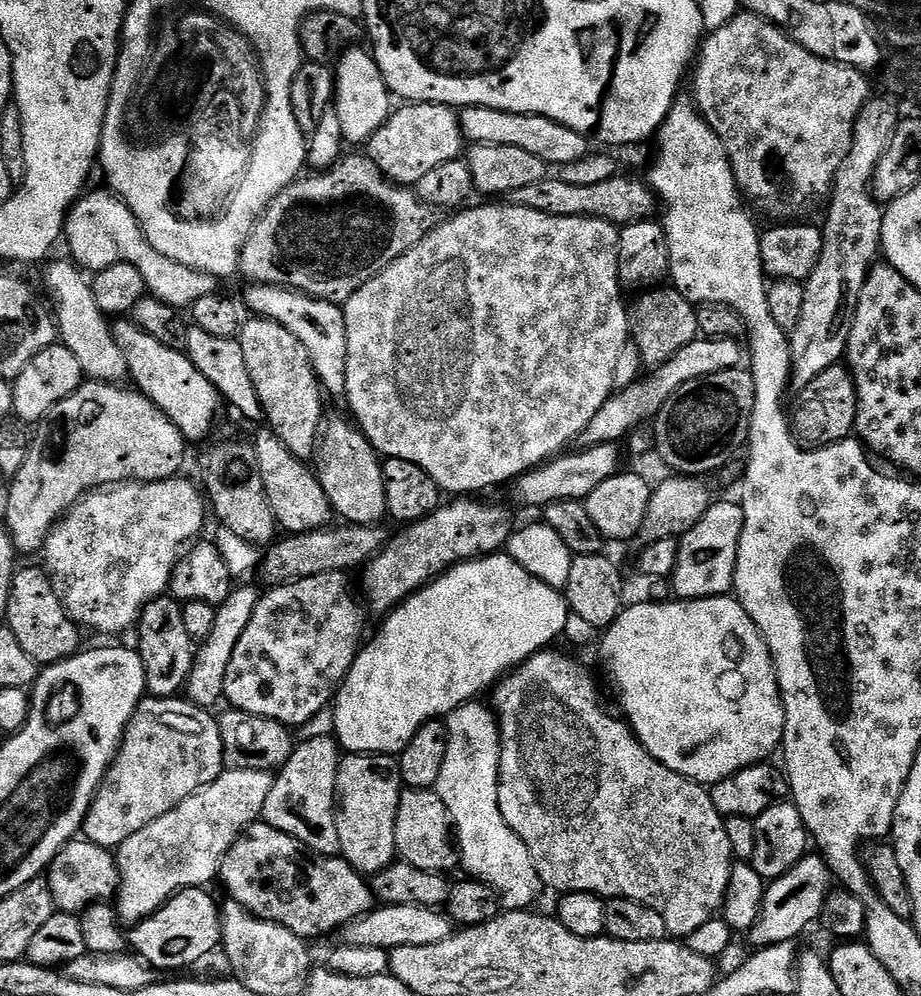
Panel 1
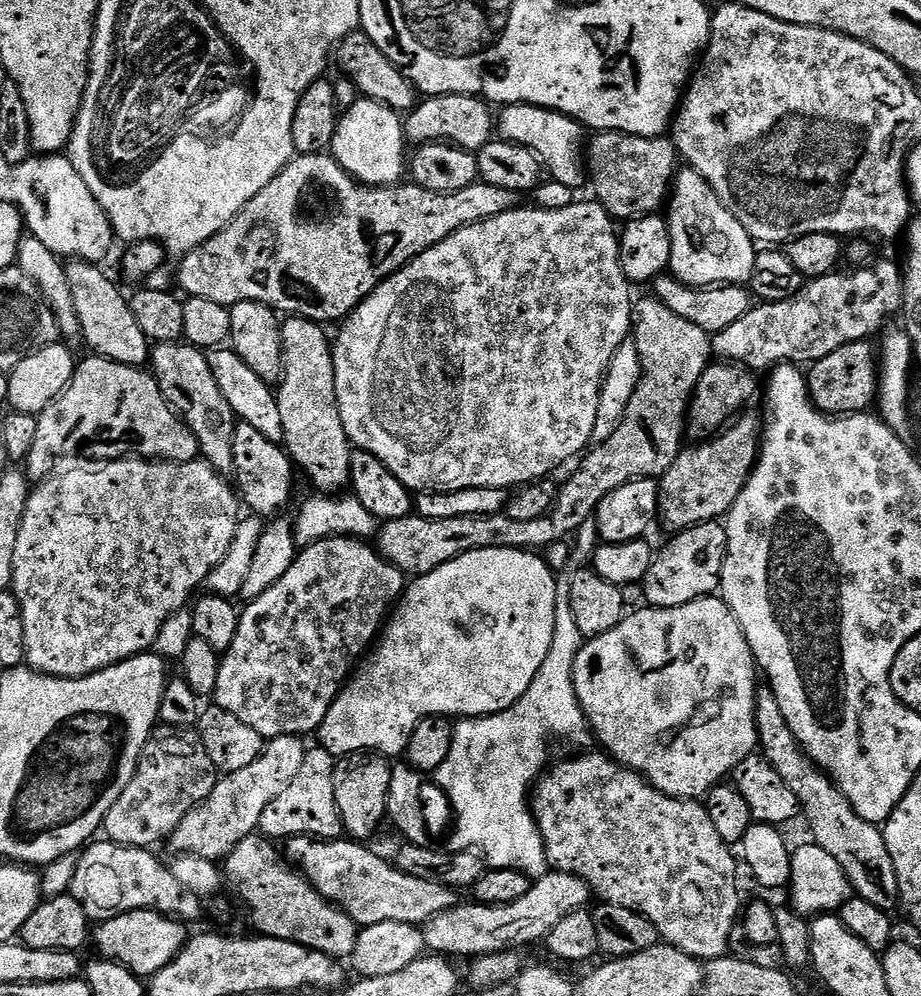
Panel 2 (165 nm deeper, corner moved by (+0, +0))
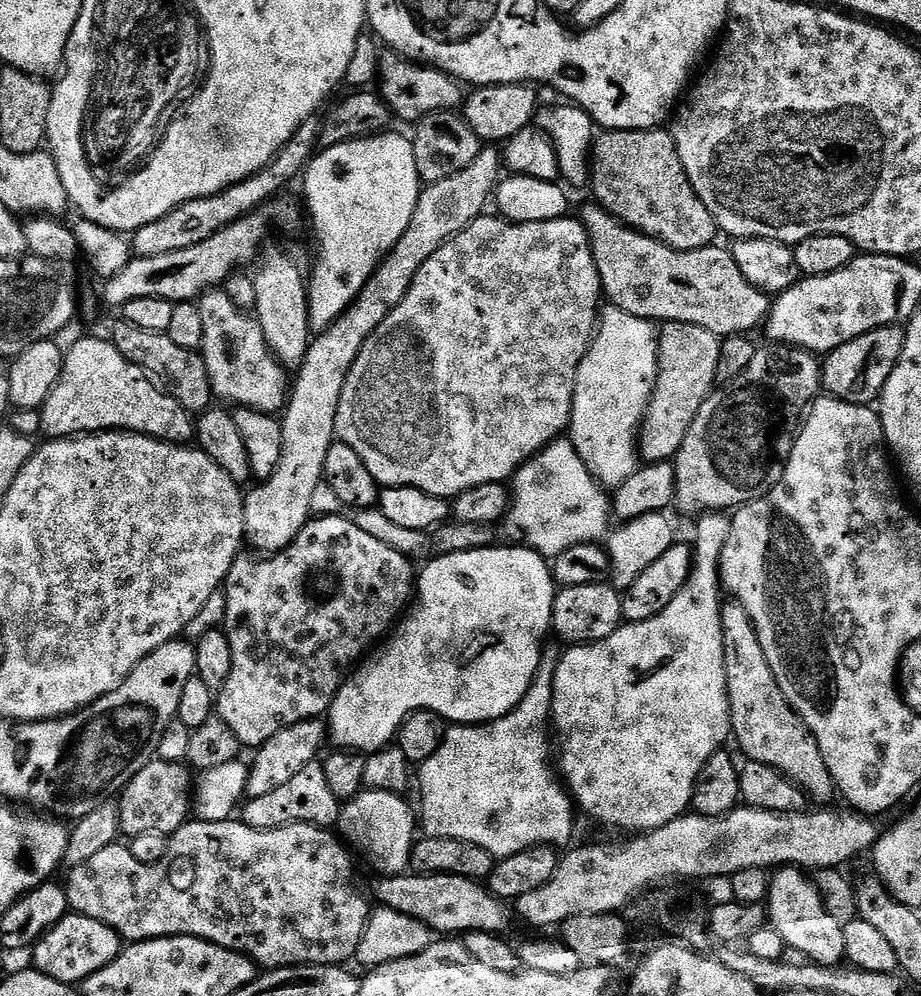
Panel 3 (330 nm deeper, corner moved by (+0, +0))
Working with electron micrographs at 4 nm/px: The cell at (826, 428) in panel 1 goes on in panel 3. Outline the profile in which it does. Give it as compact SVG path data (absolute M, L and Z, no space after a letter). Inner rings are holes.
M891 324L870 330L827 353L822 360L823 391L829 397L851 404L875 405L884 392L890 374L894 374L894 366L898 366L898 358L902 358L904 334L903 327Z

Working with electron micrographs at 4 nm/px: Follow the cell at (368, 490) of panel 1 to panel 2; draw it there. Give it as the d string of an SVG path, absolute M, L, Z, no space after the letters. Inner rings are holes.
M294 315L281 323L280 379L275 394L282 413L282 444L293 465L308 475L317 493L336 494L349 487L354 445L342 426L342 414L338 414L330 336L320 328L323 327L317 321Z

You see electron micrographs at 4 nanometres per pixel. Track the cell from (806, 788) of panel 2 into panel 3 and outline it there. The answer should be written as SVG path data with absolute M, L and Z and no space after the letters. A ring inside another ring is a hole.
M728 603L721 607L720 617L734 744L736 740L748 760L774 766L774 770L793 780L813 805L831 805L828 803L838 796L836 783L830 770L826 770L826 758L822 758L814 734L786 702L778 678L774 678L774 670L770 670L770 662L766 662L766 654L762 654L762 642L758 642L750 614L746 614L742 605Z

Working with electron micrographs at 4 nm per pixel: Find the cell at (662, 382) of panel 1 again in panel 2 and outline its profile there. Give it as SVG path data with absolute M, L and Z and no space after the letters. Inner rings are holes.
M878 260L871 266L857 267L860 268L857 272L848 272L845 276L843 271L837 270L826 276L809 279L802 291L794 294L794 298L786 298L773 304L757 303L749 312L742 314L738 322L726 326L726 330L711 337L713 353L721 361L739 364L752 369L753 373L761 374L760 372L767 373L778 364L808 366L826 358L826 354L834 354L838 346L868 340L871 332L879 333L889 323L887 320L895 312L901 311L904 302L904 274L901 265L892 260Z

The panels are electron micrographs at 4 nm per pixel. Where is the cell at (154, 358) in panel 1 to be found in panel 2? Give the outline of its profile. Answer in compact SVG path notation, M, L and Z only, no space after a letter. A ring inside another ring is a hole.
M72 260L66 267L66 278L70 282L70 294L74 294L74 310L78 310L78 322L83 343L88 343L88 352L113 360L119 364L144 366L150 360L150 341L138 330L134 322L131 303L120 293L120 288L103 272L100 264L90 264L87 260Z

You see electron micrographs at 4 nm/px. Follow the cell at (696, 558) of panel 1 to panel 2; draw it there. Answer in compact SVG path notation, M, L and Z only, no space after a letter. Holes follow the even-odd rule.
M720 522L699 524L677 532L664 549L657 551L652 565L642 581L643 603L649 608L677 608L704 596L713 595L720 586L720 571L728 549L728 534Z

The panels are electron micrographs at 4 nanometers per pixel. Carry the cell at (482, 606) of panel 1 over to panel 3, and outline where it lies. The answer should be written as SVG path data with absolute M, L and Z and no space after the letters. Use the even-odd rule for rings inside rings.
M527 546L496 547L475 548L469 552L459 552L449 556L437 555L436 560L430 561L421 572L419 569L418 579L414 584L414 606L409 607L403 619L395 625L394 631L387 641L389 644L377 656L369 655L355 669L354 674L349 675L348 679L340 685L332 707L326 713L326 732L330 740L336 743L333 745L337 749L371 754L379 752L381 748L389 747L397 739L400 728L409 712L433 712L441 716L445 722L451 722L453 725L488 724L491 720L497 720L506 714L510 714L510 710L514 710L520 705L526 690L530 690L530 686L534 682L534 674L540 665L540 654L546 647L544 635L549 635L552 627L552 607L554 606L558 585L552 578L549 561L537 549Z

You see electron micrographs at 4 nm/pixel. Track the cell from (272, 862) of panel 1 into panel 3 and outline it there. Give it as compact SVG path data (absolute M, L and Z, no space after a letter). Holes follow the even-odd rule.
M401 874L377 879L376 896L383 907L410 915L436 934L467 934L469 932L507 933L514 921L514 912L505 901L488 891L481 881L450 874Z

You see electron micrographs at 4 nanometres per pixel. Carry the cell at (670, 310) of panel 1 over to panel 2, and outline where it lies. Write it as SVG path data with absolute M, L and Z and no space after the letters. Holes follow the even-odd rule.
M655 298L637 299L632 306L631 343L636 345L640 355L640 377L634 390L634 398L630 398L630 406L626 406L626 414L622 414L622 422L618 422L618 430L610 434L610 438L599 441L589 447L579 457L575 465L576 473L572 480L559 485L556 500L548 513L533 521L514 521L504 512L498 514L466 514L458 518L422 518L410 515L406 518L385 520L379 525L374 537L374 547L388 563L402 570L409 577L415 578L430 574L430 570L438 570L446 562L458 558L462 554L470 554L474 550L494 550L495 548L522 548L525 550L545 550L554 543L567 541L584 523L591 521L596 514L596 507L610 494L610 490L618 490L618 486L626 486L626 482L635 480L656 480L670 470L670 466L682 451L680 438L686 432L686 413L688 403L692 400L692 391L698 386L698 378L708 368L713 359L710 333L702 330L702 326L694 326L694 322L686 322L679 314L674 314L670 306Z

